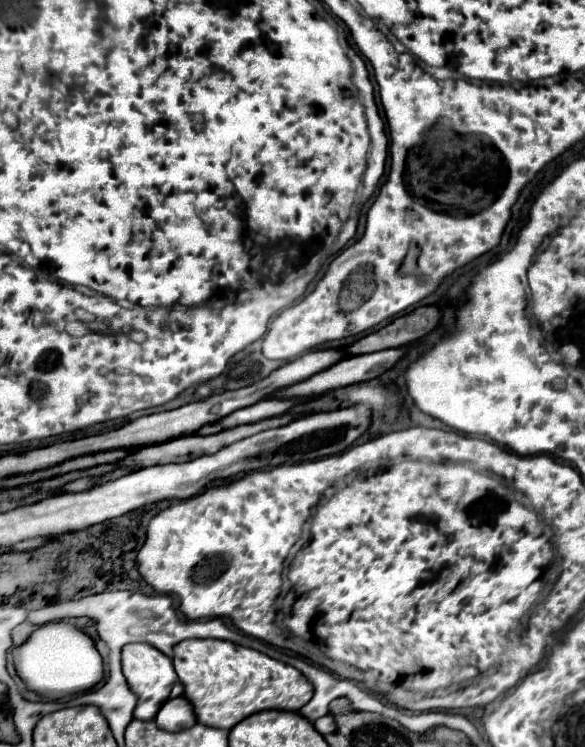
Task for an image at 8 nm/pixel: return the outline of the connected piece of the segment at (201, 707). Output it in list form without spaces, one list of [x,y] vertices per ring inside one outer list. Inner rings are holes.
[[[182,640],[174,648],[172,664],[180,682],[184,684],[184,698],[192,702],[198,722],[206,726],[214,726],[214,728],[224,728],[224,730],[230,730],[234,724],[238,724],[240,720],[244,720],[246,716],[254,712],[262,712],[262,710],[294,710],[296,712],[312,698],[312,692],[314,692],[312,684],[296,668],[228,640]]]

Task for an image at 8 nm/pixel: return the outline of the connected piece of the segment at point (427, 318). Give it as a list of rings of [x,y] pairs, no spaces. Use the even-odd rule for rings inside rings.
[[[420,306],[408,314],[392,320],[384,328],[360,338],[358,342],[354,342],[348,348],[348,354],[358,356],[358,354],[366,354],[366,352],[396,348],[396,346],[416,342],[416,340],[424,338],[428,332],[432,332],[440,324],[440,320],[442,320],[442,312],[436,306]]]

